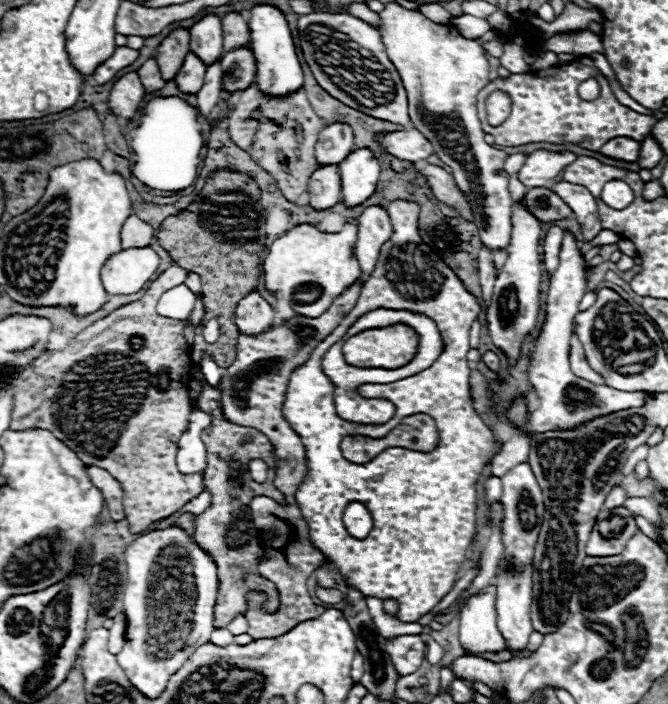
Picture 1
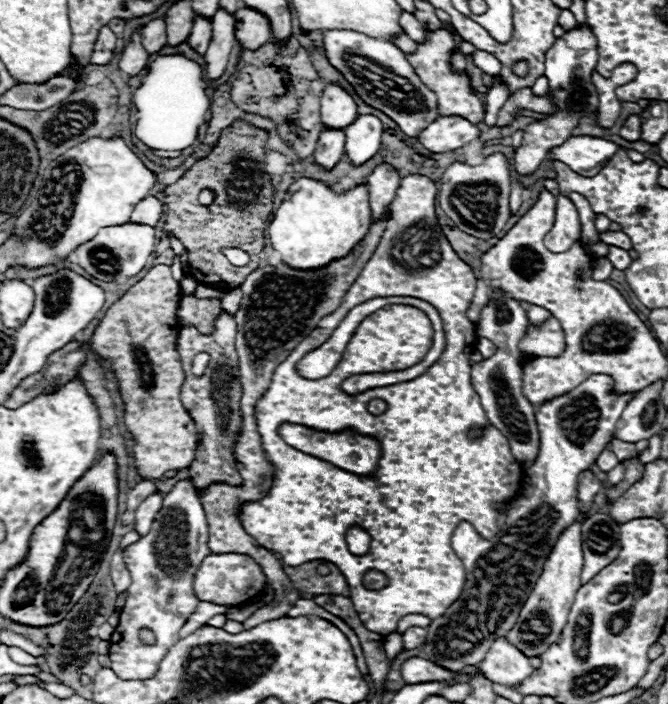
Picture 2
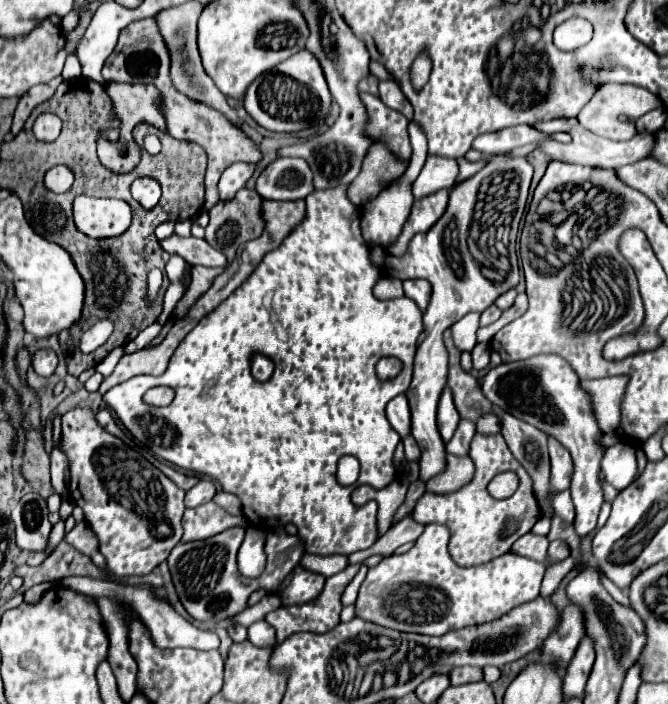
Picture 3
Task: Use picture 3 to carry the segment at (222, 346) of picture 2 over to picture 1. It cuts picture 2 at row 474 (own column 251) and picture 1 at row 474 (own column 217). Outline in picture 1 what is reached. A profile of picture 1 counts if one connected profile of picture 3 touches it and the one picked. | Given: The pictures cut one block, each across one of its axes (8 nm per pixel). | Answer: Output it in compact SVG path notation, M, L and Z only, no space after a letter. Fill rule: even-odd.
M206 386L200 398L200 408L212 418L212 426L202 432L202 442L208 452L208 466L204 470L204 488L212 492L212 504L204 514L196 516L194 538L200 542L200 546L204 546L204 550L208 550L208 554L212 554L212 558L216 558L216 566L220 574L220 590L216 596L218 598L216 600L216 628L226 628L238 614L246 614L248 610L246 594L250 590L258 590L266 594L266 602L262 606L264 612L276 612L280 606L280 594L276 586L258 574L258 558L262 556L262 550L260 550L254 522L250 518L248 504L254 496L270 496L278 504L286 504L286 502L284 502L284 494L280 494L272 486L272 480L276 474L276 454L272 452L272 442L254 428L230 424L222 416L220 400L214 396L220 396L220 388L212 390L210 386ZM244 434L250 434L252 442L240 446L240 438ZM250 458L262 458L268 464L270 468L268 482L264 484L252 482L248 466L246 466ZM244 572L246 572L246 578L242 578Z

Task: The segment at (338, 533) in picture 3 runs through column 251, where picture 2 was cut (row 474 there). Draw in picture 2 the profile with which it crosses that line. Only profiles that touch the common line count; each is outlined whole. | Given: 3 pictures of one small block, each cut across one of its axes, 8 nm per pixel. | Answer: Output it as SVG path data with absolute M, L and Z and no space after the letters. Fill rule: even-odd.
M426 176L402 178L400 188L396 190L396 198L390 206L390 220L386 224L384 236L376 252L372 254L372 258L360 272L360 278L352 284L340 308L334 310L328 318L322 318L320 326L316 326L316 330L312 330L312 334L304 338L304 342L300 342L300 346L296 346L296 350L292 350L292 354L274 370L272 384L256 406L256 420L258 420L258 432L262 436L262 446L266 450L268 460L272 460L272 464L276 466L274 486L270 494L264 496L260 502L244 504L242 514L240 514L242 526L248 528L248 534L252 534L260 542L260 546L272 552L278 552L286 564L298 566L298 564L318 560L318 558L336 564L348 582L350 600L360 620L364 622L364 626L368 626L368 630L376 630L378 634L384 634L384 636L396 630L398 620L402 616L428 614L430 618L438 618L460 596L464 582L466 582L466 568L450 546L450 538L456 526L460 522L470 522L482 538L496 536L500 528L496 526L498 512L494 510L494 504L508 502L510 498L514 498L522 486L522 474L524 474L520 462L516 462L516 458L512 456L504 434L488 422L486 412L480 404L480 396L474 392L474 386L470 382L468 358L474 352L476 328L466 318L466 312L476 292L476 276L472 268L466 266L458 258L458 254L452 250L450 242L442 234L442 228L438 226L436 212L434 212L436 194L438 194L436 184ZM420 220L424 220L428 226L416 226ZM414 226L416 226L416 234L414 234ZM422 230L424 230L424 238L422 238ZM386 296L414 296L414 298L430 302L440 312L440 318L444 322L444 332L446 332L446 350L442 352L442 356L438 358L434 366L430 366L422 376L410 382L400 382L400 384L392 384L384 388L372 388L368 392L354 396L344 394L340 388L342 380L332 374L320 380L307 380L296 372L296 362L302 360L308 352L322 346L354 306L370 298L386 298ZM374 398L382 398L388 404L388 410L380 416L374 416L367 410L368 403ZM288 422L308 426L314 430L324 430L330 434L352 430L352 432L376 438L382 446L382 458L378 460L376 474L358 476L358 474L340 470L320 458L294 450L278 434L279 425L282 426ZM472 428L482 428L484 430L482 438L472 440L468 436ZM354 524L362 526L372 536L370 550L364 556L354 556L346 546L346 530ZM368 570L378 570L386 574L388 578L386 590L368 590L362 584L362 578Z

